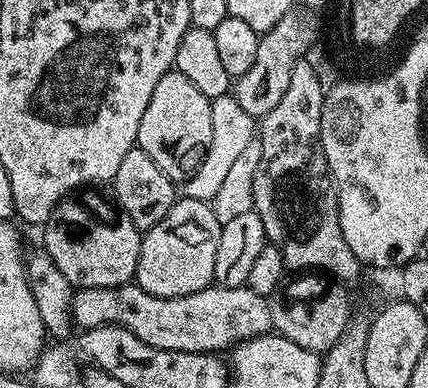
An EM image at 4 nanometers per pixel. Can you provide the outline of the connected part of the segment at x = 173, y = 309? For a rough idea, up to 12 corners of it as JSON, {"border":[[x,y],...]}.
{"border":[[135,282],[78,289],[83,330],[217,354],[273,328],[247,286],[163,299]]}

